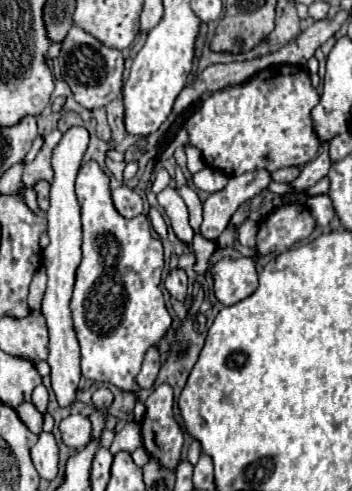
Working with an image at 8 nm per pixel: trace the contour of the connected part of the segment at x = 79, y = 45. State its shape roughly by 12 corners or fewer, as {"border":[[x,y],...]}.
{"border":[[78,25],[58,63],[84,109],[122,91],[122,51]]}

